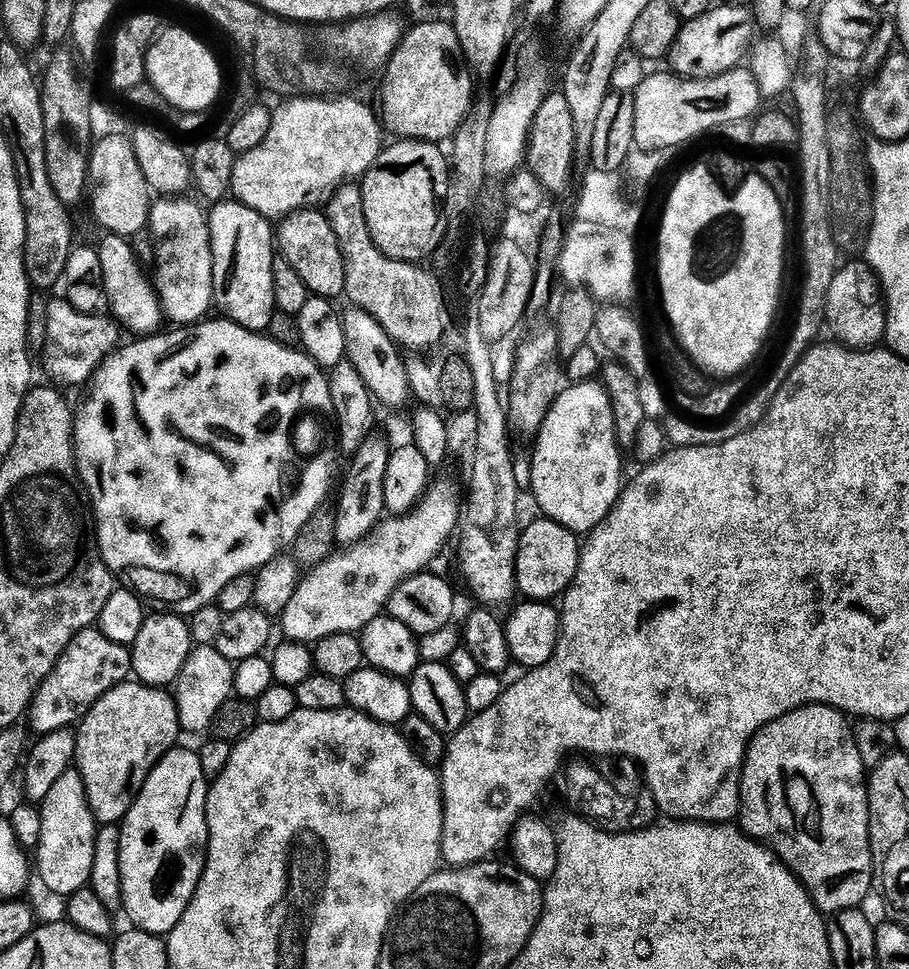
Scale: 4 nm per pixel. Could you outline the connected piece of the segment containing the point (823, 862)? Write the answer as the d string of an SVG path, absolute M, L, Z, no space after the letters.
M807 704L770 722L755 736L739 773L739 827L753 840L767 845L792 869L792 875L808 889L812 901L824 914L860 908L872 892L874 853L870 842L872 815L868 805L868 780L853 725L848 723L849 717L836 708Z

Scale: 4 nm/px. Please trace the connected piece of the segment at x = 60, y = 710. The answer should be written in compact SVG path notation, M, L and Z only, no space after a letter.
M96 626L82 630L73 638L52 673L37 690L32 705L28 707L26 724L36 731L37 737L44 737L54 734L55 731L71 729L79 725L84 715L104 697L102 690L109 691L119 686L118 678L121 676L116 674L118 670L108 668L110 660L106 660L106 650L110 648L117 648L117 646L112 646L112 642L106 642L103 632Z

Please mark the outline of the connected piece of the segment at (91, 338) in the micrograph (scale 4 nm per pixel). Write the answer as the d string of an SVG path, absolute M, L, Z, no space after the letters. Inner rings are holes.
M63 298L49 302L48 337L44 340L44 372L53 380L49 380L53 385L65 389L72 388L75 384L87 385L106 357L112 355L117 347L117 325L111 319L108 321L104 318L100 314L82 314Z

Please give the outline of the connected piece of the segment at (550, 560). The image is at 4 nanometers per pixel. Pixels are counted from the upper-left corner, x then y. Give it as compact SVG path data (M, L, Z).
M539 518L528 529L523 529L520 532L520 544L516 547L516 587L519 595L527 598L532 602L552 602L563 597L564 593L568 591L576 582L576 575L578 574L578 566L580 565L580 553L582 551L582 544L577 533L566 530L558 522L549 520L547 518Z

